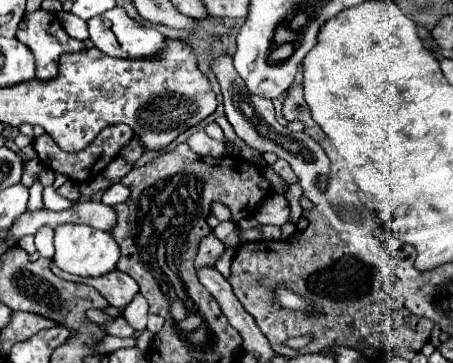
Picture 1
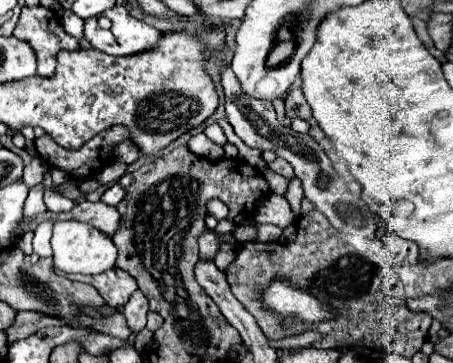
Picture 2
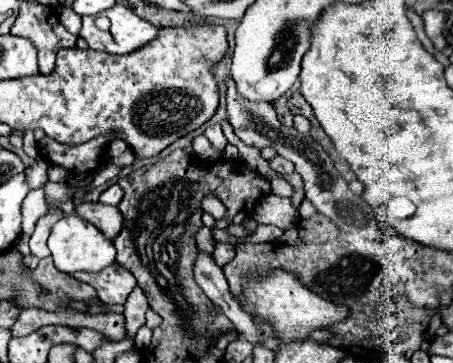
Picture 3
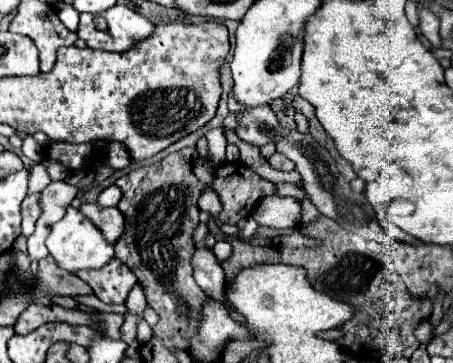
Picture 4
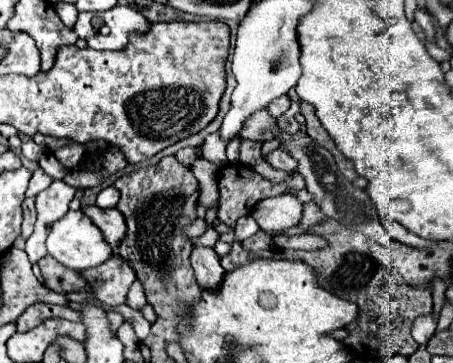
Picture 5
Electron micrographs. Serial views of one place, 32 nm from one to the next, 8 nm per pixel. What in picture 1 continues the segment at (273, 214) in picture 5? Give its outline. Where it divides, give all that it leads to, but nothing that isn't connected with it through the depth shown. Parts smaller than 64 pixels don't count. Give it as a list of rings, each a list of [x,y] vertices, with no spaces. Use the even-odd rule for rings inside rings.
[[[272,194],[268,200],[264,200],[264,204],[260,204],[260,208],[256,210],[254,218],[260,224],[288,224],[288,216],[290,216],[290,206],[288,200],[280,194]]]

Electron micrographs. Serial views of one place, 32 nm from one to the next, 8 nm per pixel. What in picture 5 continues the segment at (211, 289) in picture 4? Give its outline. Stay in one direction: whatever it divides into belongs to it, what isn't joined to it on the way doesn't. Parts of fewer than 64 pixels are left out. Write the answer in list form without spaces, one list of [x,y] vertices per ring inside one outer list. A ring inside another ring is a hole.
[[[194,246],[192,250],[192,268],[196,282],[202,290],[216,292],[224,280],[224,268],[220,266],[220,258],[212,248]]]

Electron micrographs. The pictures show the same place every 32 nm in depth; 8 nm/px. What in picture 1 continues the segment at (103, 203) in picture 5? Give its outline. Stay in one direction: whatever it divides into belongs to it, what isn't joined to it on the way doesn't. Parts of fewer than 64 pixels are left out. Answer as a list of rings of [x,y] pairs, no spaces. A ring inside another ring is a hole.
[[[118,182],[118,184],[110,186],[108,190],[104,190],[102,202],[104,202],[106,206],[116,206],[116,204],[120,204],[120,202],[126,202],[128,196],[130,196],[130,188],[124,186],[122,182]]]

